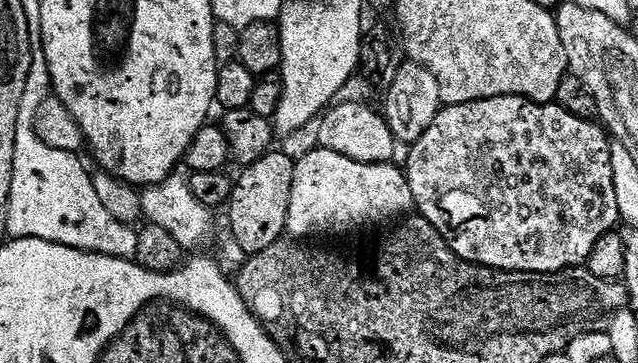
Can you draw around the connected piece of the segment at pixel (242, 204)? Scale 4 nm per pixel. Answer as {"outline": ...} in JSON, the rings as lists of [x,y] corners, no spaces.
{"outline":[[[278,148],[261,156],[252,166],[242,167],[240,178],[234,179],[231,187],[231,200],[225,213],[231,221],[231,234],[235,242],[250,256],[265,252],[274,242],[287,234],[289,220],[289,196],[293,196],[296,159],[282,154]]]}

